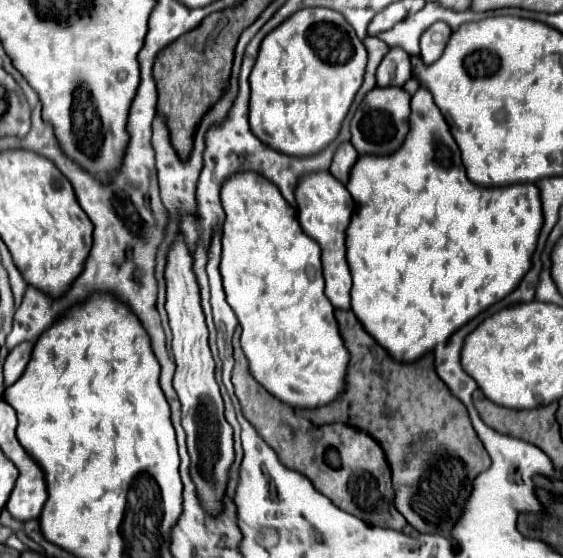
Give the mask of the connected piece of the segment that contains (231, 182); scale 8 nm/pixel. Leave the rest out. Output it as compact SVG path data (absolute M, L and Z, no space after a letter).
M236 172L236 176L228 176L220 188L220 202L226 214L226 220L222 224L222 260L220 260L220 274L222 274L222 282L224 282L224 292L226 292L226 300L232 306L232 310L238 316L238 322L242 326L242 350L250 362L250 372L252 376L274 396L278 396L278 400L290 404L292 408L318 408L324 406L328 402L332 402L342 390L344 390L344 376L346 376L346 364L348 364L348 350L342 344L340 332L338 332L338 324L334 318L334 308L330 304L330 300L324 294L324 278L322 278L322 262L320 262L320 246L304 234L304 230L298 224L296 218L296 210L284 200L284 196L280 194L280 190L268 182L264 176L260 178L260 174L254 172Z

